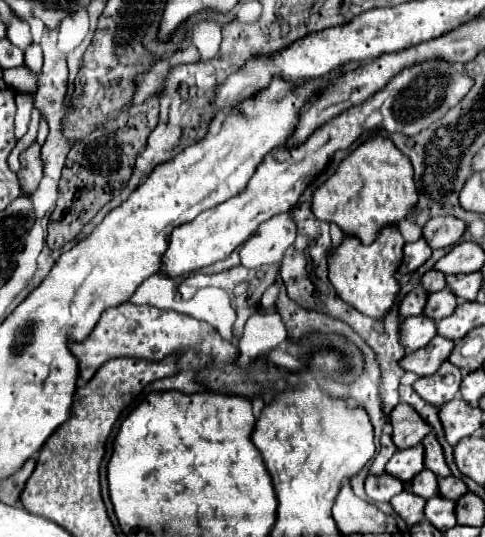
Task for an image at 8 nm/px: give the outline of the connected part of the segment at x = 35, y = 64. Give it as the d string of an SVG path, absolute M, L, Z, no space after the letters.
M31 44L27 50L25 50L25 62L23 66L33 72L33 74L39 74L41 72L41 62L43 62L43 56L41 56L41 48L39 44Z

